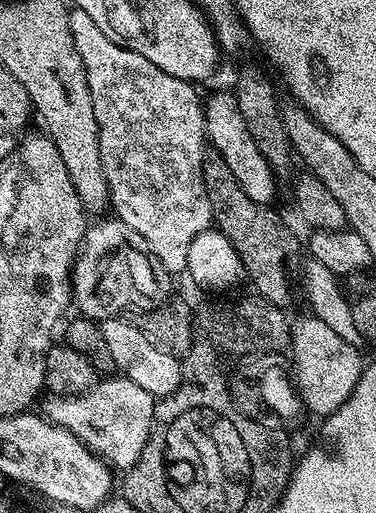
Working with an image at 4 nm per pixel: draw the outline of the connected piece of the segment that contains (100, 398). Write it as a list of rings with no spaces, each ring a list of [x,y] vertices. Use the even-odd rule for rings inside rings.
[[[113,377],[102,378],[90,391],[82,395],[50,394],[49,400],[45,403],[43,415],[49,422],[58,423],[60,427],[77,436],[94,455],[101,456],[106,463],[114,468],[128,469],[135,465],[135,461],[141,456],[149,440],[149,434],[153,428],[155,400],[151,393],[147,393],[147,389],[139,389],[139,385],[135,385],[135,381],[124,377],[109,378]]]

